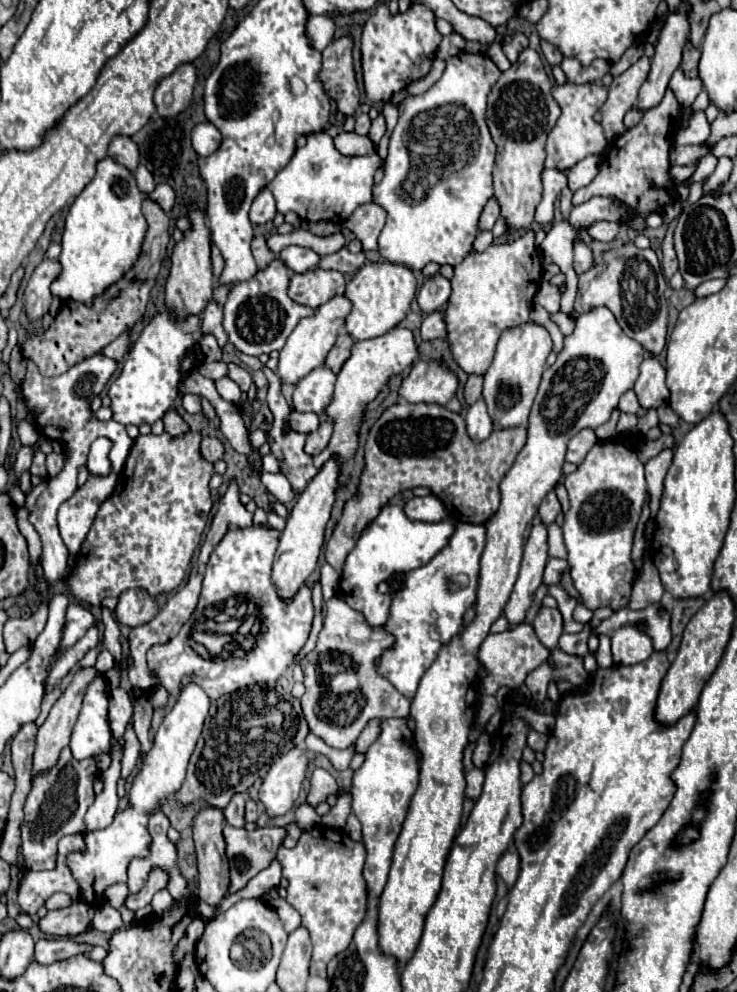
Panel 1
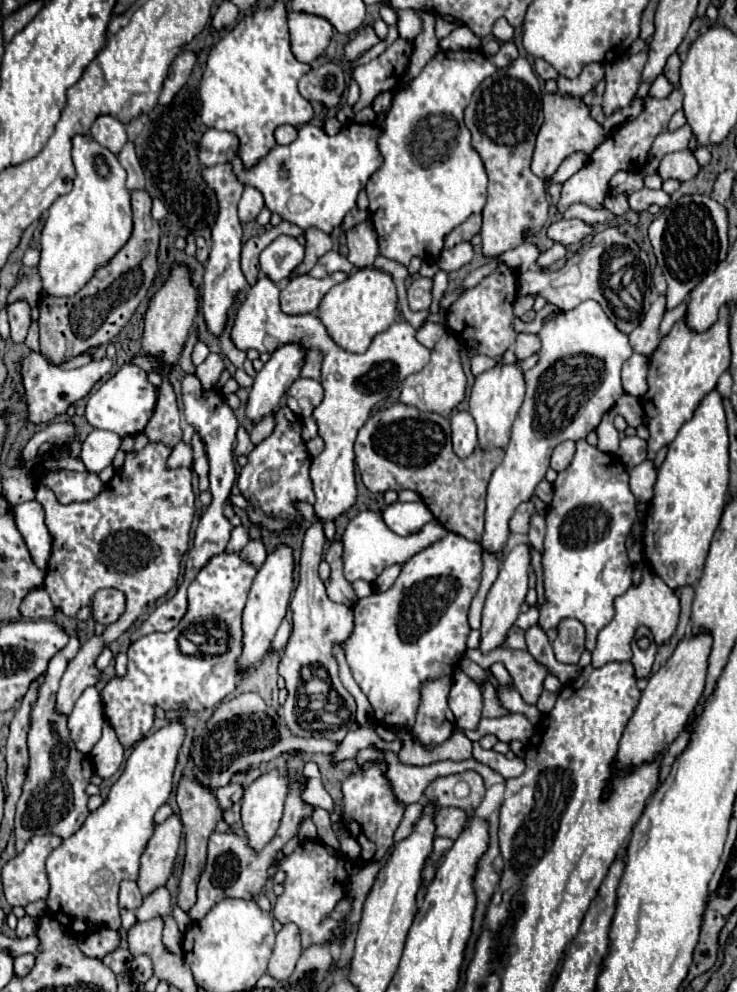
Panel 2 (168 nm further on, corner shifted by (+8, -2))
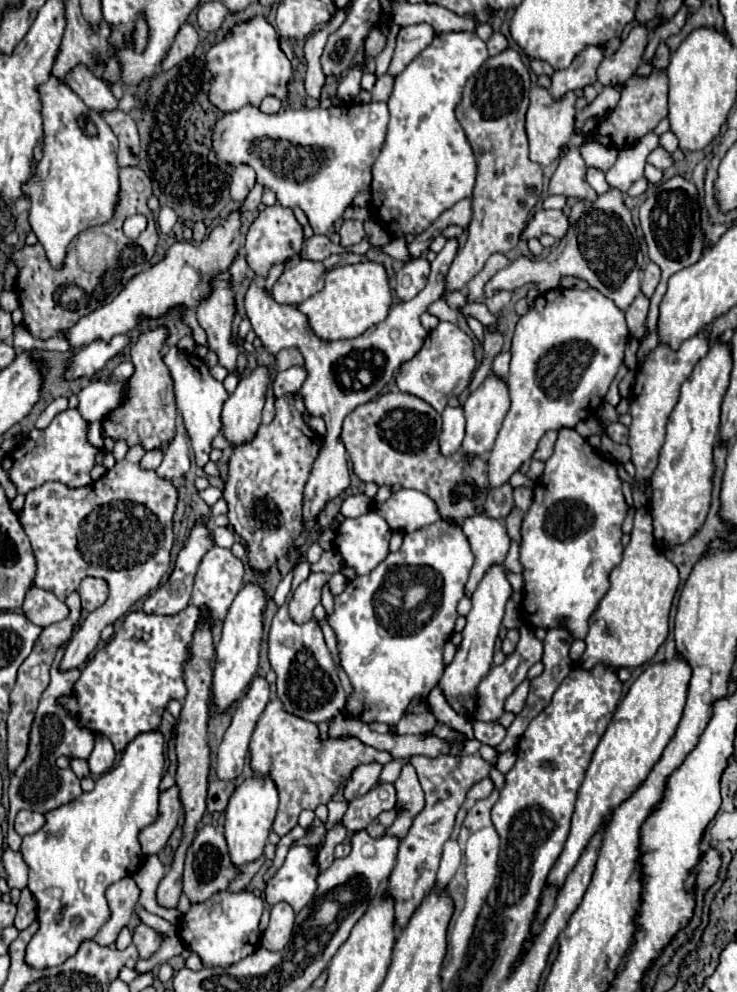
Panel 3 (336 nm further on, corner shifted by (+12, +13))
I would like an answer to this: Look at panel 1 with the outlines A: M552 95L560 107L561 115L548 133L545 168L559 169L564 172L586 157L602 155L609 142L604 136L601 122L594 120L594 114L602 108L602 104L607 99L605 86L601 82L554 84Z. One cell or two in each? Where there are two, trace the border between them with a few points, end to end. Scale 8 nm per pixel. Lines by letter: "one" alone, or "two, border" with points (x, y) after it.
A: one

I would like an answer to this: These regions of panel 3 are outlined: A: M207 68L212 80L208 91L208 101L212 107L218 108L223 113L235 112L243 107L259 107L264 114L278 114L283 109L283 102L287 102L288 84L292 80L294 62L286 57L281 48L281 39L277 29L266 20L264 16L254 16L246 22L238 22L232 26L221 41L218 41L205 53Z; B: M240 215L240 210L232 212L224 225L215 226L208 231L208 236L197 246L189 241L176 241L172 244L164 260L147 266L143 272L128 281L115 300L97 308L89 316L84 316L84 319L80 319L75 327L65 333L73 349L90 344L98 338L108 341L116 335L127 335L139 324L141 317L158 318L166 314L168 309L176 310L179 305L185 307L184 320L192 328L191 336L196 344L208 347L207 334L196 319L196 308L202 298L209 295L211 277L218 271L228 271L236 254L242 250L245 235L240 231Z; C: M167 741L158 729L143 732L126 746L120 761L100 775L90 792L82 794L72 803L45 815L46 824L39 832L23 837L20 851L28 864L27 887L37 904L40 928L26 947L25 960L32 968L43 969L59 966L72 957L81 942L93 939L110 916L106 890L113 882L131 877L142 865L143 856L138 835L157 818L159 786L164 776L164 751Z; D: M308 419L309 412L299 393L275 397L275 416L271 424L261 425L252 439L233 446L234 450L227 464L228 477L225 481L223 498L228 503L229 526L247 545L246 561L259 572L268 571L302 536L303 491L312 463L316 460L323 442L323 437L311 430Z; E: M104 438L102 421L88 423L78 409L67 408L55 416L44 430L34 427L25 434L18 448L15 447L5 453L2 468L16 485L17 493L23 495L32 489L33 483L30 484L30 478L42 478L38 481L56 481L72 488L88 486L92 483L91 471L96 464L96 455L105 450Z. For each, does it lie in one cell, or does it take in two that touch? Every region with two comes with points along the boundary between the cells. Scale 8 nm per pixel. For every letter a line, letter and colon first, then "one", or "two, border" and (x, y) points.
A: two, border (283, 101), (278, 97), (268, 95), (259, 106)
B: one
C: one
D: one
E: two, border (88, 423), (85, 431), (86, 439), (93, 447), (101, 450)

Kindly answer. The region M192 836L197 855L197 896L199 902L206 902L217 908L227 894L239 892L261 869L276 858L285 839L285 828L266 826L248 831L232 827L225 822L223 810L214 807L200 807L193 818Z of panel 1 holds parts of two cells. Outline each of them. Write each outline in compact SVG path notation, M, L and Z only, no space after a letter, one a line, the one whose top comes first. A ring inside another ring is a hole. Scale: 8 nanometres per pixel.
M200 807L199 812L193 818L192 836L195 844L195 855L197 855L197 896L199 902L206 902L211 907L217 908L229 894L230 877L229 862L226 856L226 842L223 835L225 817L223 810L214 807Z
M225 822L223 835L226 842L226 856L229 862L230 890L229 894L239 892L247 885L248 881L254 878L261 869L276 858L276 854L282 842L285 839L285 828L266 826L265 828L256 828L248 831L245 828L232 827Z

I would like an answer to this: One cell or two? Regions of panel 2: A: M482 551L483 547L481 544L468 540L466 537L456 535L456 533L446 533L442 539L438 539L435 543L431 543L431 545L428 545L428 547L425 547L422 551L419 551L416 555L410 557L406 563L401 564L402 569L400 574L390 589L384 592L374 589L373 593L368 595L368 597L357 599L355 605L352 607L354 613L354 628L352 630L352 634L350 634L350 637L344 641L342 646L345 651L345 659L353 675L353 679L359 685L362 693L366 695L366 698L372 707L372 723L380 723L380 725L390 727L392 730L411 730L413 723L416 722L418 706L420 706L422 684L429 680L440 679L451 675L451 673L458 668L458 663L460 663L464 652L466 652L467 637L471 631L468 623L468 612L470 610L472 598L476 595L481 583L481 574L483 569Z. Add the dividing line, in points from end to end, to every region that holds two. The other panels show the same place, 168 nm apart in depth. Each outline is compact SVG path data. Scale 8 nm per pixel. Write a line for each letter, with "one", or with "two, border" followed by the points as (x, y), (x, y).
A: one

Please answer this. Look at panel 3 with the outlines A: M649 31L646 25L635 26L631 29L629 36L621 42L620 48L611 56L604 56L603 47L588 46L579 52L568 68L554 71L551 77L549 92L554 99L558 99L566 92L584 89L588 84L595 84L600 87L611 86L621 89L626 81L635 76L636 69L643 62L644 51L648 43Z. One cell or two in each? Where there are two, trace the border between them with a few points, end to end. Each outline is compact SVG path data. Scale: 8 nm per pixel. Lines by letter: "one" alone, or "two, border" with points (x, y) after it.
A: two, border (604, 56), (596, 68), (596, 82), (598, 84)

